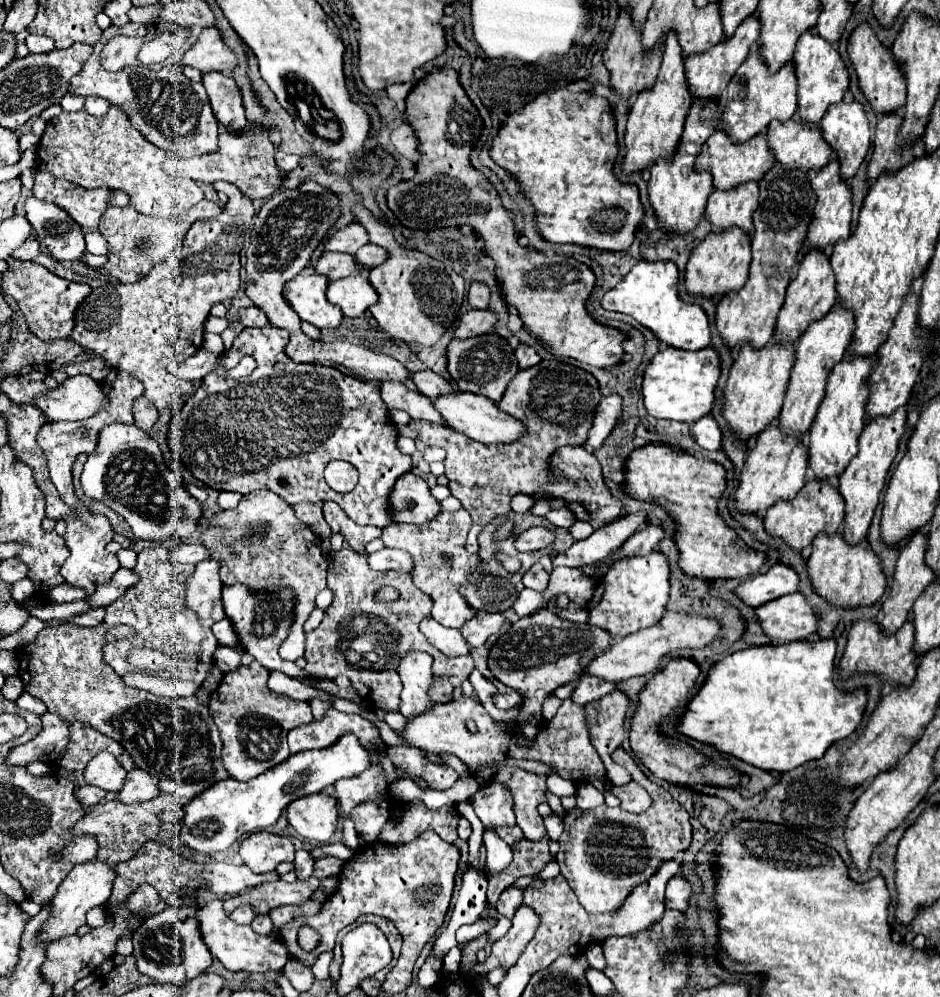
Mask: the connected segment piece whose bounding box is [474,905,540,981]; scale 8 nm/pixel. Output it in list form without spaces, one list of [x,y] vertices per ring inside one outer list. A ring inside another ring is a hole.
[[[520,905],[516,915],[512,917],[510,931],[492,945],[492,955],[484,963],[476,963],[474,973],[480,977],[480,981],[484,981],[486,973],[496,967],[504,967],[504,969],[512,967],[514,961],[524,951],[524,947],[528,945],[528,941],[534,937],[538,925],[540,925],[540,917],[536,915],[536,911],[528,905]]]

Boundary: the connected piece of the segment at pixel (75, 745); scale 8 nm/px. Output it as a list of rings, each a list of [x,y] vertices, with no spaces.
[[[74,721],[70,725],[70,733],[72,733],[72,743],[60,757],[60,767],[64,771],[82,771],[88,765],[88,761],[100,751],[110,751],[126,771],[132,771],[136,767],[132,757],[114,739],[106,737],[104,733],[88,725],[82,725],[80,721]]]

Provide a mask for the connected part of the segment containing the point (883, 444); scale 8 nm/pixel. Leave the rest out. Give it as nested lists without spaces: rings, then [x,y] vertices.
[[[906,405],[896,409],[892,415],[878,415],[874,419],[868,419],[864,425],[864,431],[860,435],[860,449],[858,455],[852,457],[846,471],[840,475],[838,491],[844,497],[846,503],[846,517],[844,517],[844,539],[848,543],[858,543],[866,537],[870,521],[874,517],[874,509],[880,499],[880,491],[886,483],[886,475],[890,471],[890,465],[898,453],[898,441],[906,431]]]

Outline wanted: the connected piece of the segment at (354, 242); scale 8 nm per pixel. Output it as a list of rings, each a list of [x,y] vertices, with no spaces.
[[[350,223],[348,227],[340,229],[338,233],[334,233],[328,243],[324,245],[326,251],[340,251],[340,253],[350,253],[354,255],[362,245],[368,245],[368,233],[360,223]]]

